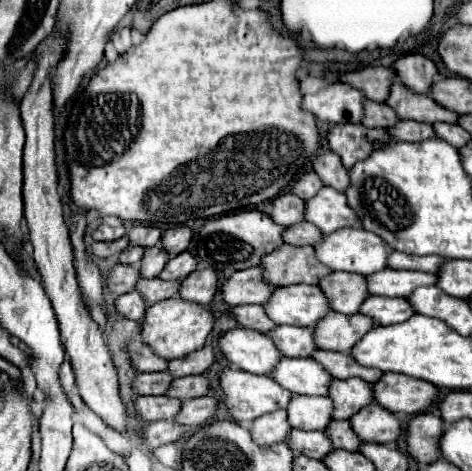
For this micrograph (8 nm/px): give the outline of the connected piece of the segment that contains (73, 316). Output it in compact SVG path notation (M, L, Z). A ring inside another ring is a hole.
M50 34L42 44L38 44L34 56L38 56L38 70L34 72L34 82L26 96L20 102L20 118L26 132L26 144L24 144L24 216L28 220L30 228L30 240L34 246L34 262L42 276L44 290L54 306L62 344L66 348L66 354L70 356L72 368L76 370L76 382L80 388L82 400L114 430L126 432L128 430L128 412L126 404L120 396L118 386L118 370L112 362L112 356L108 354L104 332L100 326L90 318L82 296L78 294L78 280L74 272L74 254L72 244L68 236L68 228L64 224L62 216L62 202L56 192L58 172L54 162L54 118L52 118L52 88L50 88L50 76L54 74L54 68L58 60L62 58L62 48L66 42L62 36Z

